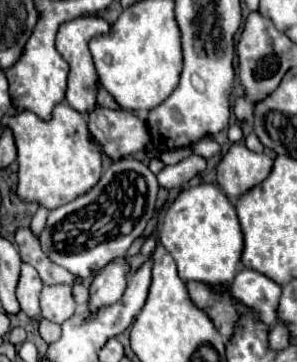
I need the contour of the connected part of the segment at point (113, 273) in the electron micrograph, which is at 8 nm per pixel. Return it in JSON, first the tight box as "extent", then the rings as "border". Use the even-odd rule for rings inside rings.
{"extent":[89,257,131,311],"border":[[[125,257],[111,261],[91,283],[91,297],[89,297],[89,307],[95,311],[99,307],[111,305],[121,299],[125,287],[127,287],[127,275],[129,275],[131,265],[127,263]]]}

